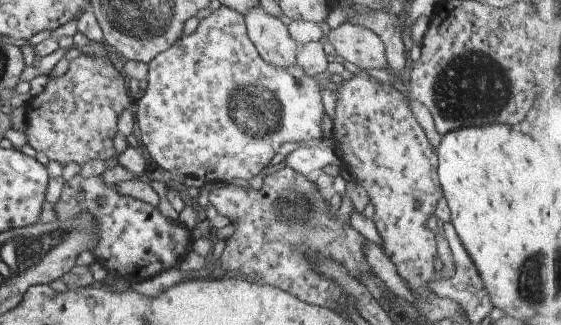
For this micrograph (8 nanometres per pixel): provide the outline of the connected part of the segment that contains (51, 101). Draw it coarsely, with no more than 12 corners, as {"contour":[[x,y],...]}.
{"contour":[[79,57],[25,111],[63,167],[110,160],[131,106],[110,60]]}

